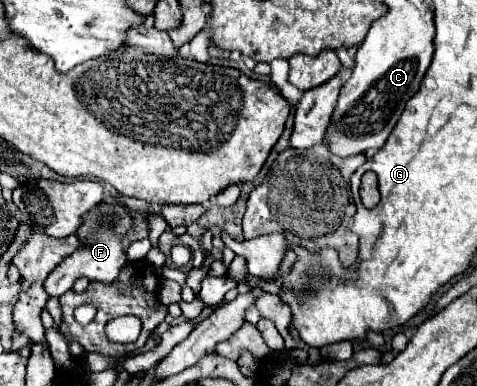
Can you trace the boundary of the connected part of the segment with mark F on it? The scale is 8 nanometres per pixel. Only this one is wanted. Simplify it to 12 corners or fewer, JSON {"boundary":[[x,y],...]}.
{"boundary":[[121,194],[83,216],[77,252],[45,280],[59,298],[79,278],[113,284],[133,216]]}

